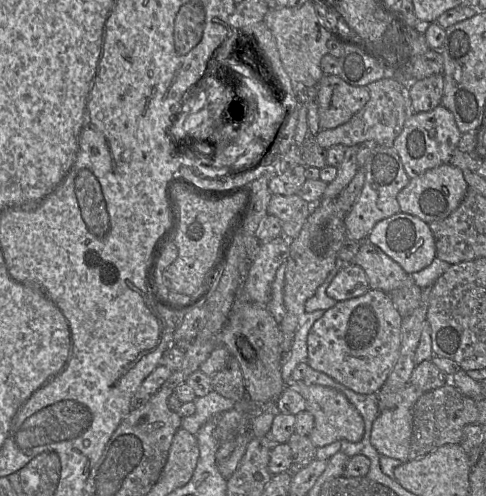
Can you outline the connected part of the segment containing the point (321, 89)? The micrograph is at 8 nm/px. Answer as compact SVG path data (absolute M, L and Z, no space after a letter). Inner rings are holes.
M324 74L317 88L321 129L333 129L346 123L370 99L366 86L350 85L339 76Z

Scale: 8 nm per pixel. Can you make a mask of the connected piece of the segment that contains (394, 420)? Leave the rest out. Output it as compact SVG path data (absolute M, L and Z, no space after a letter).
M397 407L379 413L372 425L371 444L380 455L409 461L412 408Z

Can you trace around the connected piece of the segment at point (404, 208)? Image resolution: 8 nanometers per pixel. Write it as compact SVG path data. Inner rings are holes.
M449 163L427 170L410 179L409 184L397 196L401 212L420 218L426 223L441 221L452 214L464 200L469 185L458 167Z

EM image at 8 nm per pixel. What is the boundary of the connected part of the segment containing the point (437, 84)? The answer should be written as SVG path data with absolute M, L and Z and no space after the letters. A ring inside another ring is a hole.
M434 74L409 83L409 96L414 113L429 112L441 105L443 88L442 74Z

